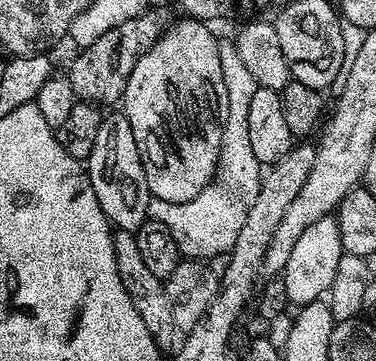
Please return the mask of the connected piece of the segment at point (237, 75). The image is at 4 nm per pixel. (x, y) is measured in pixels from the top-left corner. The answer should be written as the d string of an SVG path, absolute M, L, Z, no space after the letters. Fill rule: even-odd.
M235 39L220 40L220 57L222 58L222 82L226 82L226 114L222 138L222 175L213 179L194 198L186 202L166 202L153 199L148 203L148 219L162 222L166 230L178 242L181 257L201 262L212 262L215 256L227 257L234 242L238 242L238 233L246 214L258 198L262 179L262 165L254 158L254 149L250 147L250 129L246 127L246 117L250 113L250 98L254 98L257 84L253 76L238 55Z

